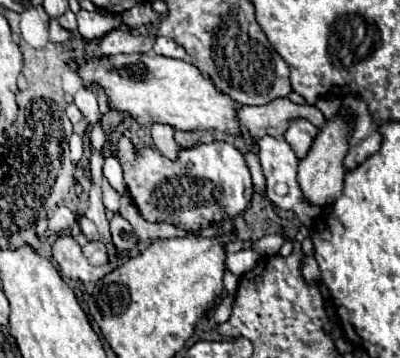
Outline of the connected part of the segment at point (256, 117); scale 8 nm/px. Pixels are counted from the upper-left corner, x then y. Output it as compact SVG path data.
M277 98L265 106L239 106L237 116L251 142L261 136L281 136L293 118L307 118L317 128L325 122L321 110L309 104L293 104L289 98Z

